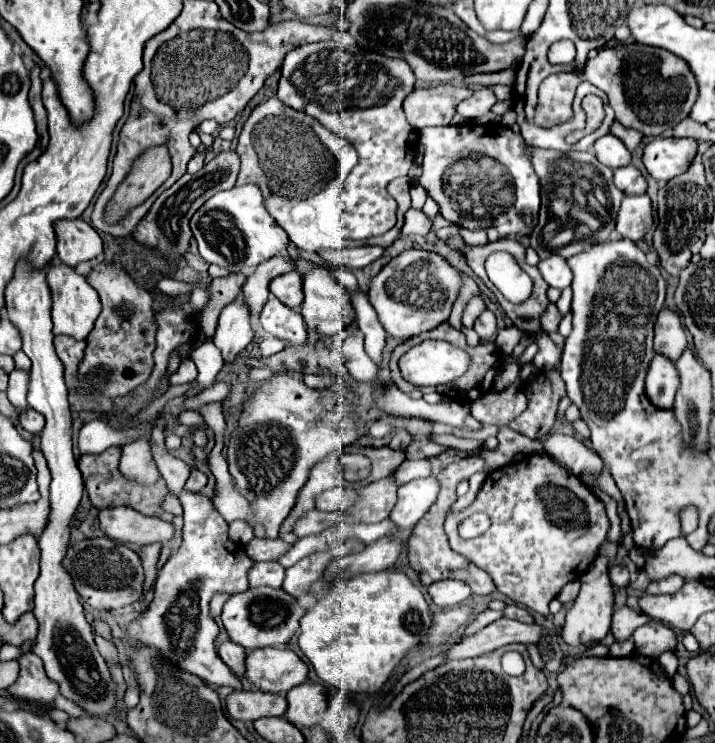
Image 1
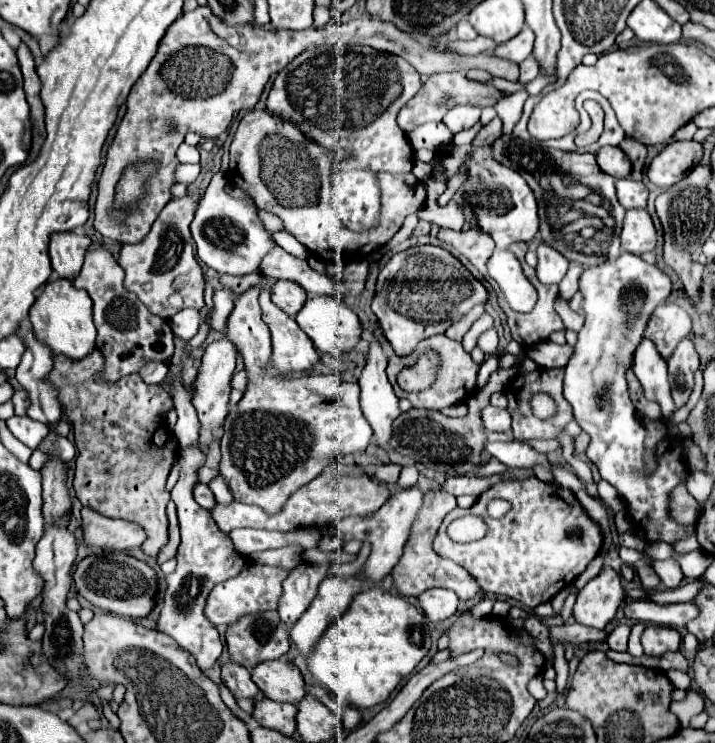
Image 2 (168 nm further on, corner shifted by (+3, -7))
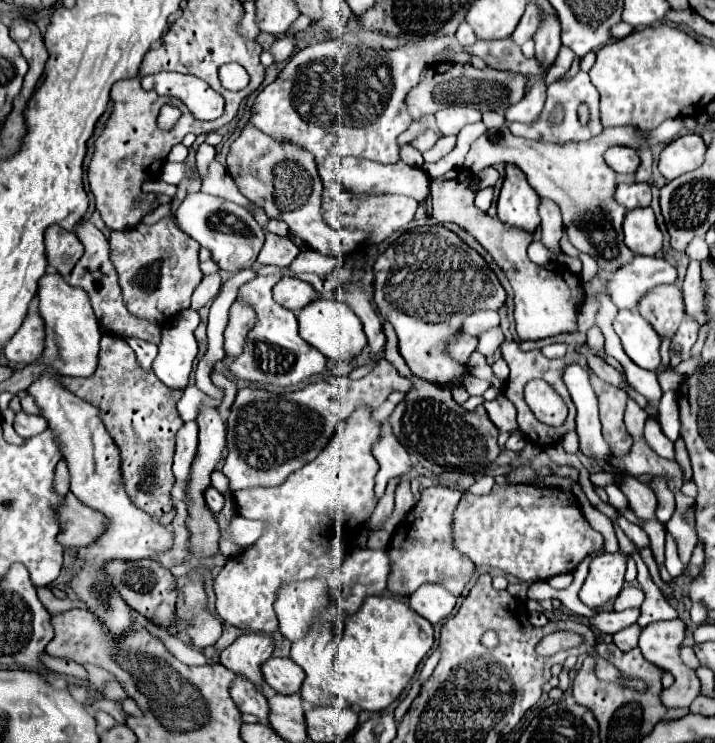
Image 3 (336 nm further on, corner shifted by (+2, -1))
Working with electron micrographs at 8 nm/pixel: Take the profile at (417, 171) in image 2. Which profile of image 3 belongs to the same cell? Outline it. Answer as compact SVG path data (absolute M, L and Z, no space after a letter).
M447 136L440 138L437 143L430 149L423 153L423 158L425 162L436 162L449 152L453 150L457 142L457 136Z

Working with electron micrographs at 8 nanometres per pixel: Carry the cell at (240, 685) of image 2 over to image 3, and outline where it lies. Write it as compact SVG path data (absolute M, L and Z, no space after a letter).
M236 677L230 695L242 713L252 713L260 719L260 723L268 723L268 701L250 681L246 681L244 677Z

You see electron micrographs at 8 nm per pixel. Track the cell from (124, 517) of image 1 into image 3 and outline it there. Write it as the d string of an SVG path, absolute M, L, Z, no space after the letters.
M68 493L66 503L58 509L58 543L64 547L88 547L102 535L106 527L104 515L80 503L72 493Z

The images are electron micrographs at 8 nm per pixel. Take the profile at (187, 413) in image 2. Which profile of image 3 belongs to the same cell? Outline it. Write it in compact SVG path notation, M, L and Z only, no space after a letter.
M186 309L162 329L158 355L154 359L154 373L172 389L184 389L188 385L192 361L198 353L194 337L194 329L198 327L198 323L200 315L194 309Z

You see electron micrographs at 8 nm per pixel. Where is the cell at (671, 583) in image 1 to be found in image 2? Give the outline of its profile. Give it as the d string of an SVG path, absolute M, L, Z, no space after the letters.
M667 559L667 561L653 561L653 569L655 569L655 573L661 579L661 583L667 589L679 587L683 575L681 575L681 569L679 569L679 565L675 561L671 561L671 559Z

